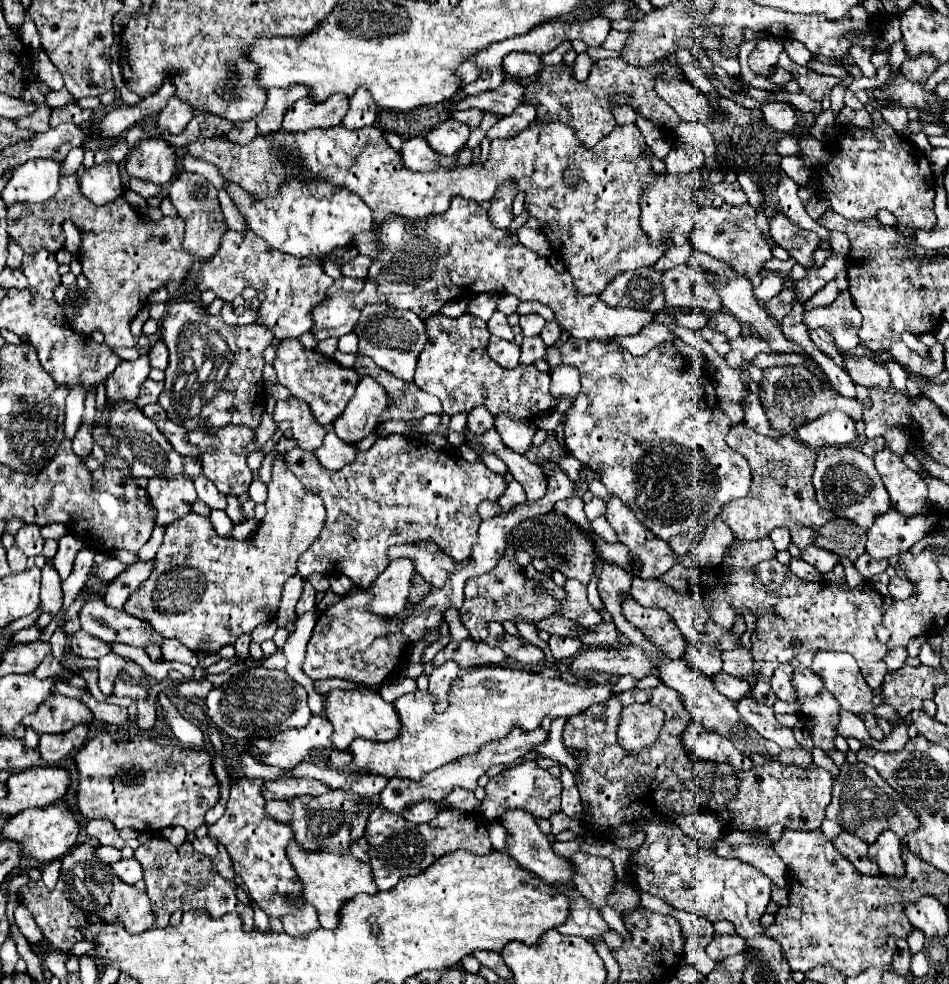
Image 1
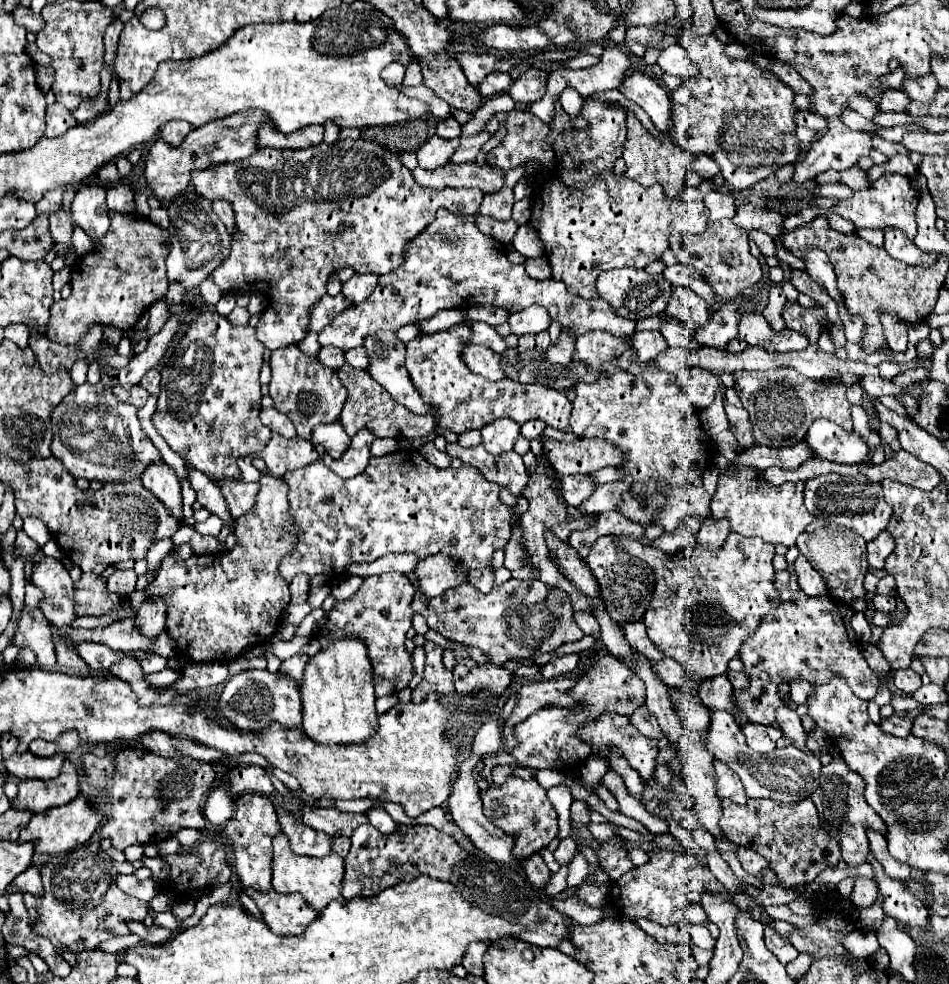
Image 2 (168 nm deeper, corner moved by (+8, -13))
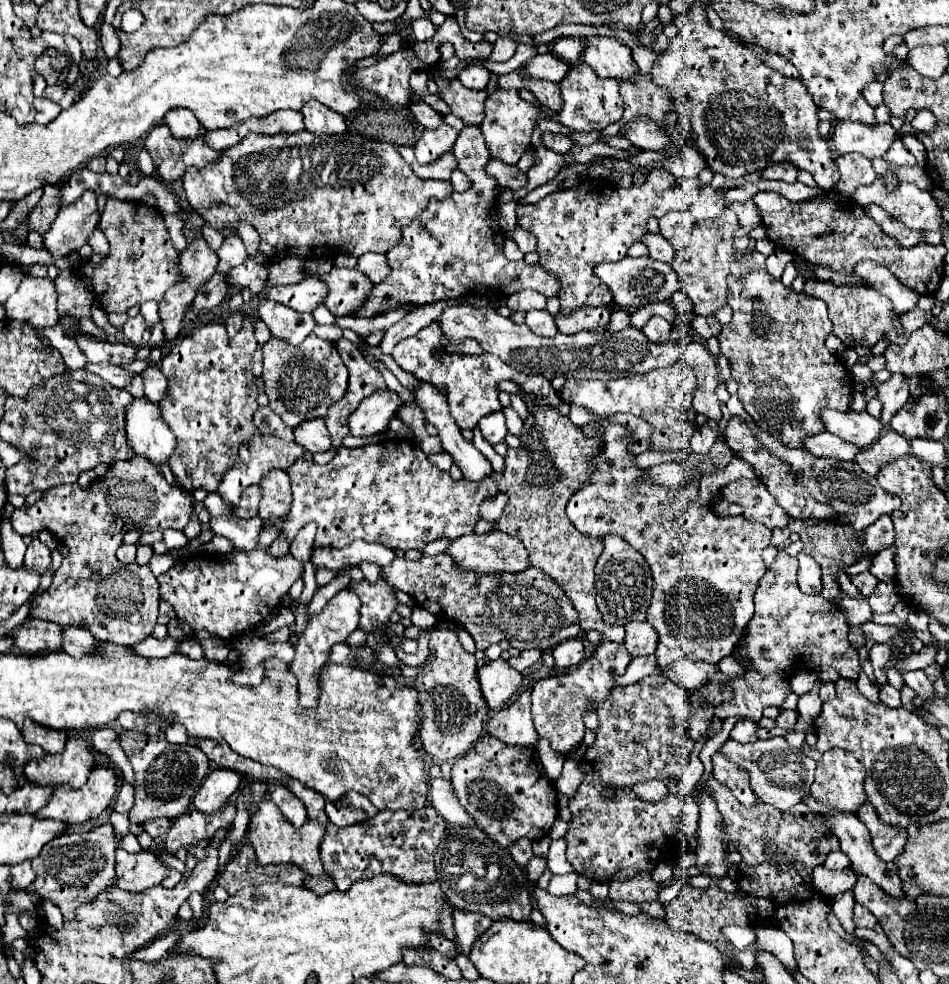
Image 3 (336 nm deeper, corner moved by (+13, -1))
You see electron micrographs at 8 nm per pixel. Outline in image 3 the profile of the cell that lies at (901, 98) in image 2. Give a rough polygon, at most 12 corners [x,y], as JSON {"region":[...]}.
{"region":[[882,83],[866,85],[864,99],[878,107],[882,103]]}

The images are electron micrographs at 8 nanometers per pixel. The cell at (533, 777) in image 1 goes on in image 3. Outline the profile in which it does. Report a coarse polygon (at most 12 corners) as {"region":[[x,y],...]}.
{"region":[[482,735],[452,785],[502,847],[558,817],[534,747]]}

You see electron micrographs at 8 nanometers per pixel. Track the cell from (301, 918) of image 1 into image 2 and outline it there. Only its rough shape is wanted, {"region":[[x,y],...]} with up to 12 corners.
{"region":[[299,893],[249,895],[275,933],[301,933],[303,917]]}

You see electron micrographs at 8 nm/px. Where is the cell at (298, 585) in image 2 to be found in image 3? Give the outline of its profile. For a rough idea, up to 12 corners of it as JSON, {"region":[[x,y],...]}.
{"region":[[316,525],[300,529],[290,545],[290,555],[306,565],[314,547]]}

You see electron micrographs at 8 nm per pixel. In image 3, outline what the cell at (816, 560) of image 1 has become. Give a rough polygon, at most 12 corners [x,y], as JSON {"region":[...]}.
{"region":[[798,553],[802,593],[820,593],[820,565]]}

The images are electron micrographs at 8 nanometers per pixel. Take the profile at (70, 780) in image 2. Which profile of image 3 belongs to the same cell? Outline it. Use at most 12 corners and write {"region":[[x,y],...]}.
{"region":[[68,739],[62,753],[30,761],[24,775],[36,785],[86,783],[92,747]]}

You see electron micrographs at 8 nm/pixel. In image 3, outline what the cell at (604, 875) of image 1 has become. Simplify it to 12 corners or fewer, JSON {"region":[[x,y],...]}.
{"region":[[518,839],[510,853],[518,865],[528,865],[532,851],[530,839]]}

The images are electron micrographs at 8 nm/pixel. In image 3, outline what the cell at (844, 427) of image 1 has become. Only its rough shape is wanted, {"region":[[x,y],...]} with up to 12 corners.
{"region":[[826,409],[826,431],[856,445],[870,447],[882,423],[868,413]]}

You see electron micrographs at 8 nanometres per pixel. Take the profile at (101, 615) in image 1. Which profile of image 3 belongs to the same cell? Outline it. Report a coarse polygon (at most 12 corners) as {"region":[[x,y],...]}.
{"region":[[40,539],[28,545],[24,567],[38,575],[50,571],[50,549]]}

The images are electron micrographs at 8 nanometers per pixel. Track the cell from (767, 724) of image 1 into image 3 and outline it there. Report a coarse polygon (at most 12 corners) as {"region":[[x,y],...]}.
{"region":[[742,719],[734,725],[730,737],[740,743],[758,739],[758,723]]}

